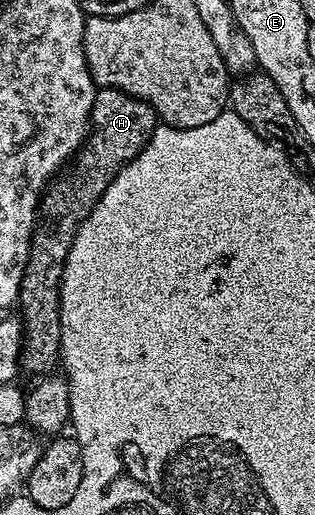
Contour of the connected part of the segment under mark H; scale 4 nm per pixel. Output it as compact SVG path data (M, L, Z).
M99 88L93 99L93 109L90 114L90 129L86 140L75 154L71 173L64 179L59 178L49 186L40 201L40 214L34 225L30 238L28 261L24 265L24 277L18 290L17 306L22 307L20 322L22 324L22 351L18 355L21 370L33 377L42 377L55 370L60 356L60 295L58 286L62 284L62 266L68 262L68 249L78 234L78 227L85 222L86 215L93 211L95 204L102 198L104 189L110 187L112 177L128 161L136 158L140 149L150 139L156 129L158 118L153 109L142 99L132 98L123 91L110 88Z

